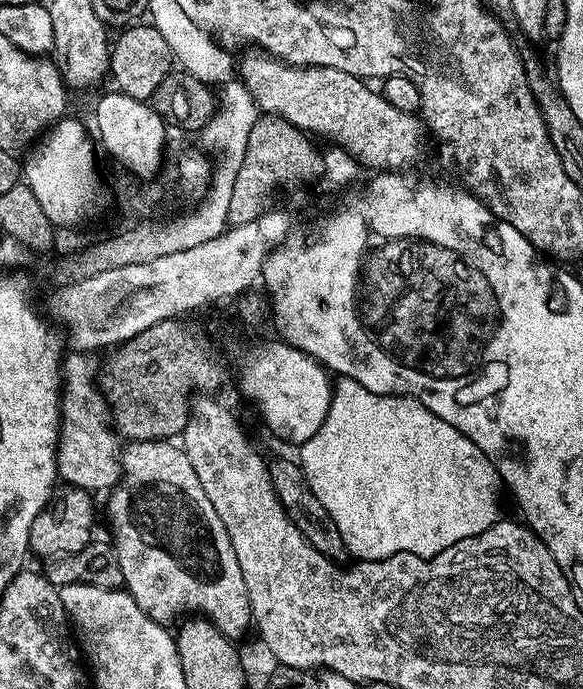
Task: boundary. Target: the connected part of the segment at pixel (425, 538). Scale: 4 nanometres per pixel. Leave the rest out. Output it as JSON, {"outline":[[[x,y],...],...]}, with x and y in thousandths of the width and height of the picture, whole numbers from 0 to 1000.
{"outline":[[[583,549],[575,553],[569,572],[569,588],[552,612],[549,627],[539,630],[530,639],[520,640],[513,646],[515,662],[511,672],[521,681],[525,700],[532,700],[532,708],[539,711],[539,718],[545,729],[568,733],[569,726],[583,726],[585,750],[604,749],[604,772],[587,771],[587,787],[593,791],[599,803],[612,814],[621,813],[654,813],[664,807],[672,807],[678,801],[712,801],[715,804],[746,804],[762,801],[774,791],[792,787],[799,778],[822,778],[827,766],[839,766],[847,759],[847,752],[859,747],[858,743],[858,714],[861,716],[861,698],[858,689],[851,687],[851,678],[840,671],[799,630],[792,630],[772,612],[758,612],[751,601],[731,595],[724,583],[703,575],[650,575],[628,560],[595,549]]]}

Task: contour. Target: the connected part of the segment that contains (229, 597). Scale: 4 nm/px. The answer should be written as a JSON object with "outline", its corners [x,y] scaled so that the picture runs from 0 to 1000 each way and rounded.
{"outline":[[[237,639],[221,643],[218,649],[211,652],[206,665],[206,684],[209,687],[209,695],[197,708],[190,710],[189,718],[192,720],[185,726],[185,755],[192,759],[192,779],[189,779],[190,788],[199,797],[202,804],[202,821],[209,821],[209,836],[213,839],[211,852],[230,868],[230,874],[237,874],[237,880],[249,888],[250,893],[261,900],[271,900],[276,903],[288,903],[293,894],[314,896],[317,891],[341,891],[348,898],[360,901],[370,913],[381,920],[388,920],[393,929],[405,932],[410,930],[410,923],[419,923],[434,910],[436,901],[432,897],[432,887],[429,885],[429,868],[422,862],[422,845],[415,845],[415,821],[408,821],[408,810],[401,810],[401,792],[395,787],[395,775],[388,775],[388,763],[381,763],[381,752],[374,752],[374,740],[367,740],[365,731],[360,729],[360,723],[353,723],[353,711],[346,711],[346,700],[340,700],[340,688],[333,688],[333,676],[326,676],[326,665],[316,657],[314,649],[307,643],[290,642],[286,639]]]}

